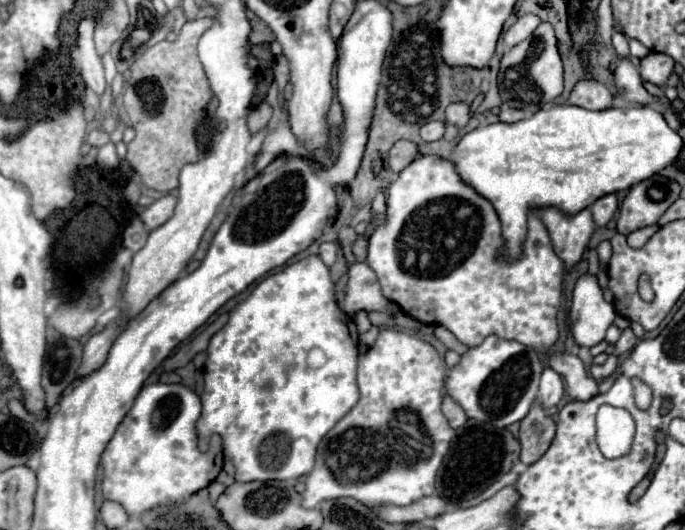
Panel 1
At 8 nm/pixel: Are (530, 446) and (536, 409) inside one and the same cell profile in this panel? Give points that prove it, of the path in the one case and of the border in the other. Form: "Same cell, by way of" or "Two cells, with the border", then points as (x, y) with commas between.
Same cell, by way of (539, 428)

